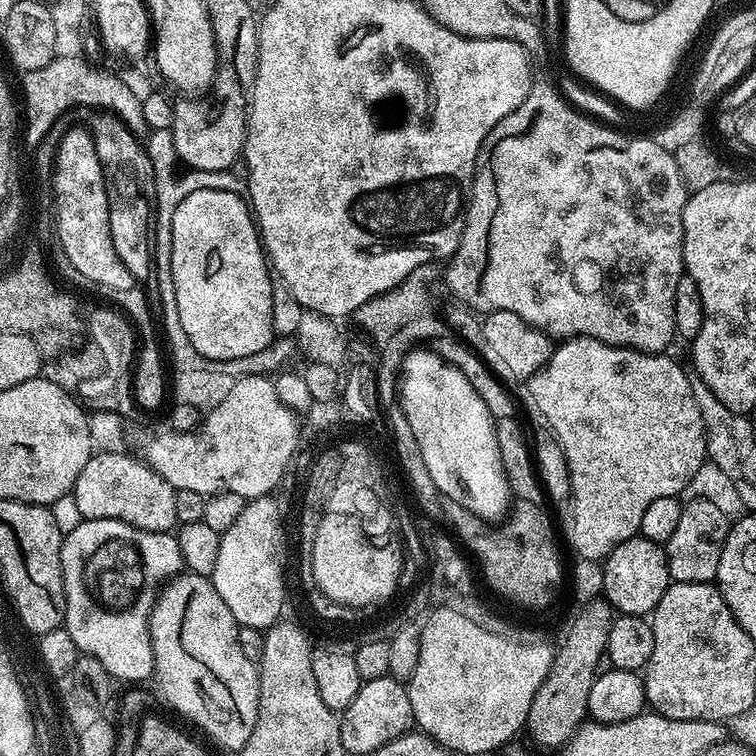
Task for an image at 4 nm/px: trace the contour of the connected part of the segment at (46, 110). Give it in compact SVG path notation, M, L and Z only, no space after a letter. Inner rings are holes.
M60 57L51 60L42 70L23 73L24 80L24 112L28 115L26 127L30 130L30 139L38 144L43 136L56 124L56 119L63 112L71 113L78 108L95 108L119 116L125 126L137 138L143 137L149 131L149 126L143 117L143 106L136 93L127 87L121 77L115 72L106 72L93 61L78 57Z

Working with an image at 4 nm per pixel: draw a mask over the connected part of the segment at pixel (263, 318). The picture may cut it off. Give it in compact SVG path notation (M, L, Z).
M210 190L212 232L176 232L176 256L170 256L179 321L184 330L188 328L186 335L198 354L212 360L245 358L269 347L274 340L271 278L268 277L270 264L266 259L258 225L245 197L234 192L229 196L220 196L221 192L222 190Z

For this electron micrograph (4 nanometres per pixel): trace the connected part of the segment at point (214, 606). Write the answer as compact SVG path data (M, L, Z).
M182 574L163 589L152 609L149 628L156 658L154 676L160 679L160 692L165 702L186 719L193 720L206 735L213 736L232 754L239 753L254 734L254 726L258 722L260 669L257 664L250 662L250 658L246 658L246 654L242 654L242 646L238 646L241 625L236 623L234 614L230 614L230 606L222 602L222 594L214 590L209 577Z

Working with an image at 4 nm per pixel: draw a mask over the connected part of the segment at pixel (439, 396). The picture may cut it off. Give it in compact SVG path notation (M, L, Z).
M413 347L405 352L404 362L398 373L398 408L404 412L414 432L418 449L426 462L426 470L430 472L441 497L445 501L452 500L448 502L455 507L470 510L484 520L494 522L503 517L510 507L513 495L499 458L498 440L495 438L496 420L487 409L486 402L478 396L477 391L462 374L462 370L444 360L431 347Z

